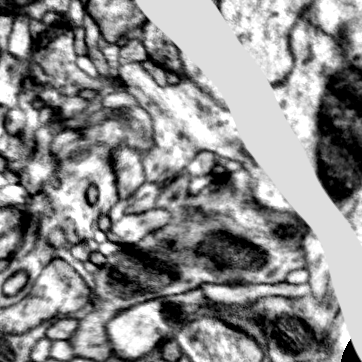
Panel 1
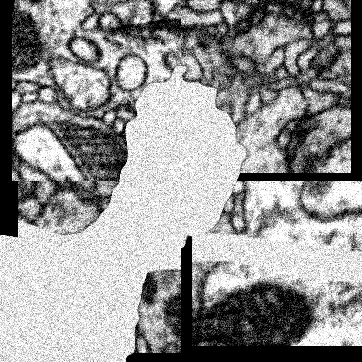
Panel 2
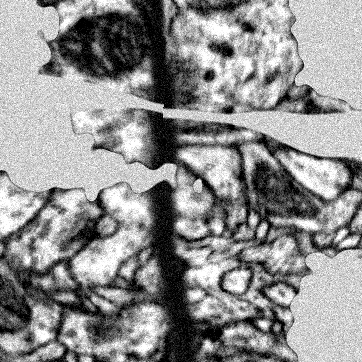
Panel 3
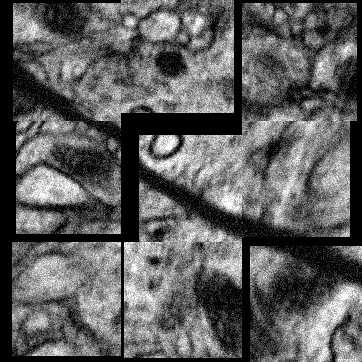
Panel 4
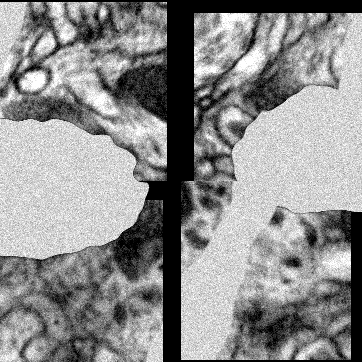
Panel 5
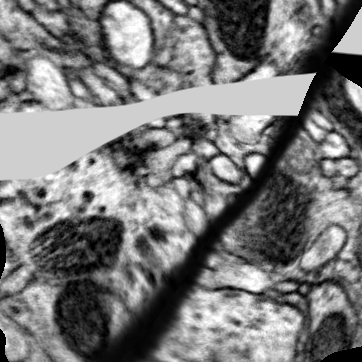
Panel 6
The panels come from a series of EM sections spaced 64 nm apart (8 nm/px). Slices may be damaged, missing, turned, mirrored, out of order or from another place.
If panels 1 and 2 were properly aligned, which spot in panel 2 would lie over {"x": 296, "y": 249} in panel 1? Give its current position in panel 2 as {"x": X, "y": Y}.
{"x": 166, "y": 330}

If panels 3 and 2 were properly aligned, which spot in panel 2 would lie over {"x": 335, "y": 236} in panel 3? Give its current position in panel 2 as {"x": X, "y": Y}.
{"x": 38, "y": 95}

